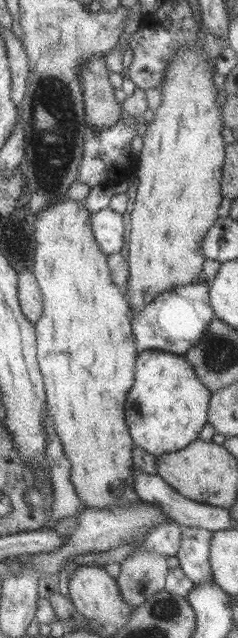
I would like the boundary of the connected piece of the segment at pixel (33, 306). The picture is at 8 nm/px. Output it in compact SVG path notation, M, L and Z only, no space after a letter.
M20 271L17 280L17 300L23 316L35 323L42 313L42 295L32 271Z

